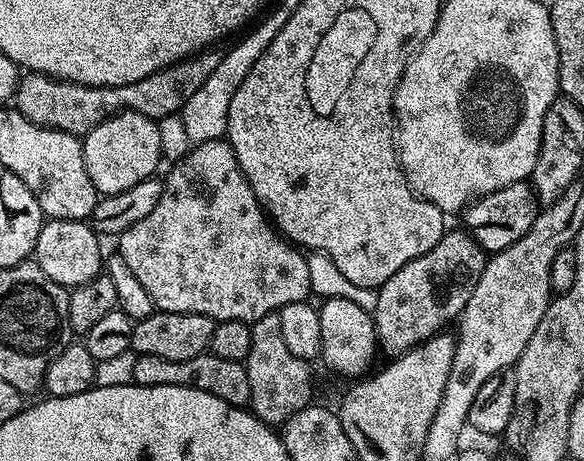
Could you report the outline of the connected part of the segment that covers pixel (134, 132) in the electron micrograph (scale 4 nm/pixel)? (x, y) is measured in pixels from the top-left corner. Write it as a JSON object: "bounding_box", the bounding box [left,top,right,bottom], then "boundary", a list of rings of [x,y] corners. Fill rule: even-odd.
{"bounding_box":[83,111,160,196],"boundary":[[[119,111],[111,119],[102,121],[88,135],[83,136],[84,160],[86,173],[90,173],[90,181],[94,181],[94,189],[101,196],[122,193],[122,189],[131,189],[138,181],[146,181],[157,174],[156,166],[160,163],[160,131],[157,120],[147,119],[142,113]]]}

